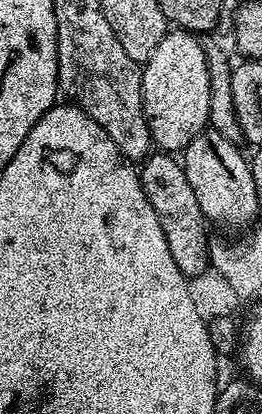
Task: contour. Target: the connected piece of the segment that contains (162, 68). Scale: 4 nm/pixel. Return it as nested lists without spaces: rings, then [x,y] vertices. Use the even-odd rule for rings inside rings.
[[[170,30],[162,38],[162,42],[158,42],[158,50],[150,54],[148,63],[143,65],[140,85],[144,95],[144,116],[148,120],[152,143],[161,152],[183,153],[184,147],[194,142],[196,135],[209,127],[210,70],[207,69],[205,45],[200,40],[199,35],[183,30]]]

